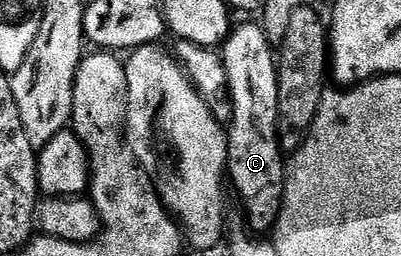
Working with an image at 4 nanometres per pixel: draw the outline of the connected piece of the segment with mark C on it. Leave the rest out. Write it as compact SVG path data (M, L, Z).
M238 23L221 45L220 55L226 71L226 86L229 103L234 103L234 113L230 116L227 135L228 180L234 183L242 204L246 207L245 219L255 233L266 234L273 229L282 209L282 193L286 191L284 179L284 153L280 147L278 134L278 66L276 52L265 36L259 23Z

